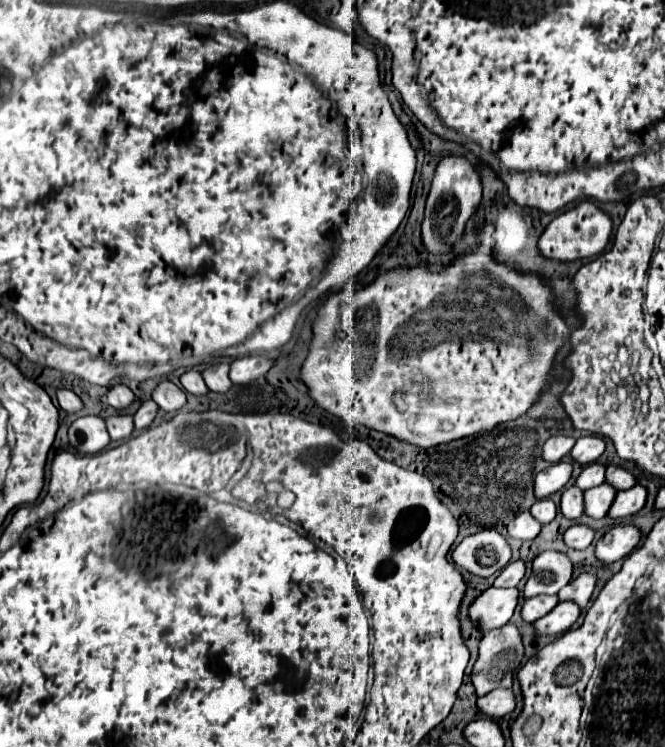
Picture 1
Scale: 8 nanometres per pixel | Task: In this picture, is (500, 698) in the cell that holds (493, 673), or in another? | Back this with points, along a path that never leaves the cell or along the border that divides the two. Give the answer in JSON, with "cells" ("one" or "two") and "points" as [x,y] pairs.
{"cells":"two","points":[[478,696],[486,695],[487,693],[490,693],[491,691],[498,689],[500,686],[503,686],[504,688],[513,688]]}

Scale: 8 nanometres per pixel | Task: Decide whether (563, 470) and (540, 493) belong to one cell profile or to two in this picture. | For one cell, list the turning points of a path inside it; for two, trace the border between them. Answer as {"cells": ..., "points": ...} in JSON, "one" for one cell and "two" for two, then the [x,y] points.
{"cells":"one","points":[[551,480]]}

